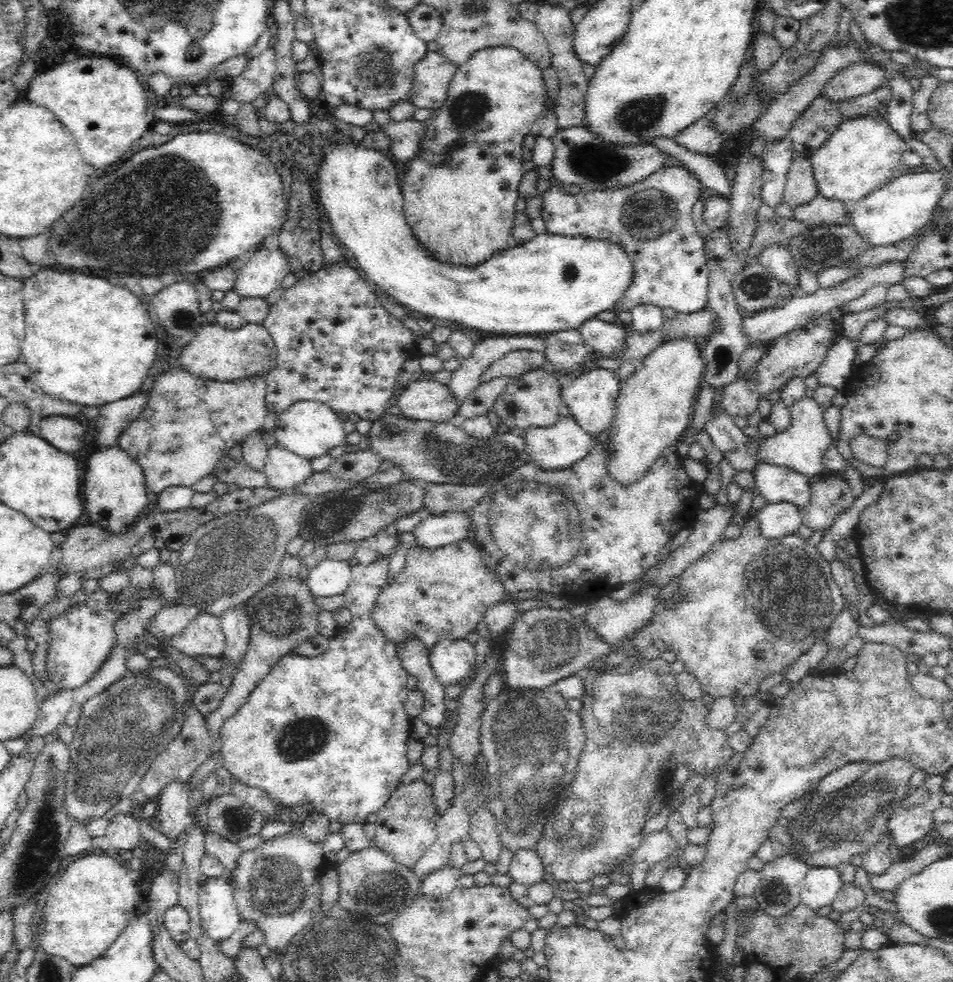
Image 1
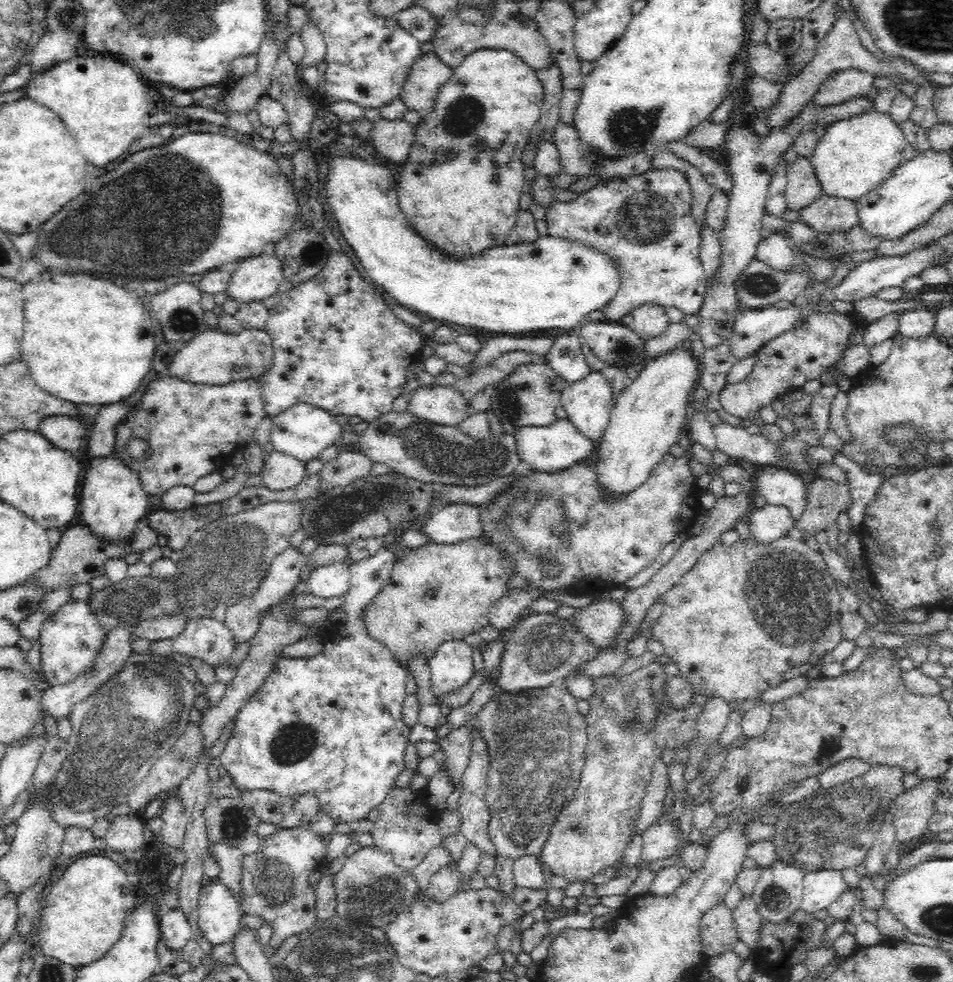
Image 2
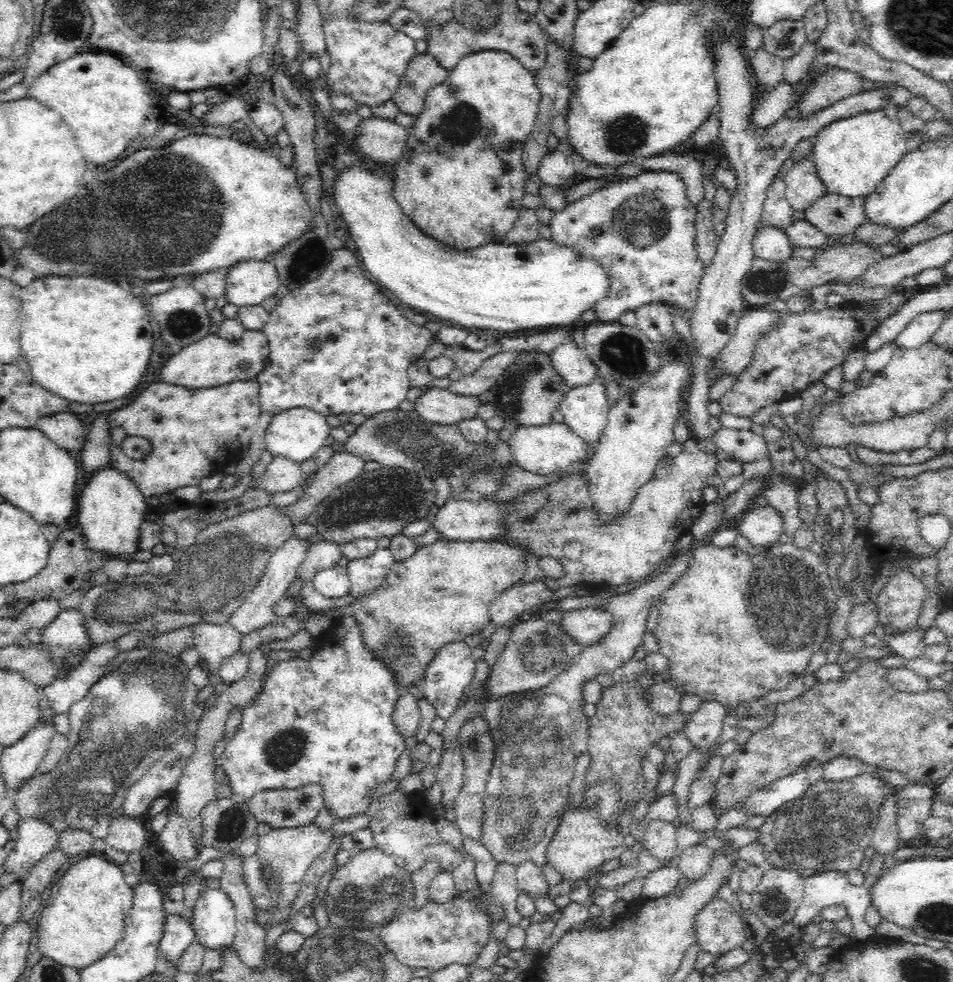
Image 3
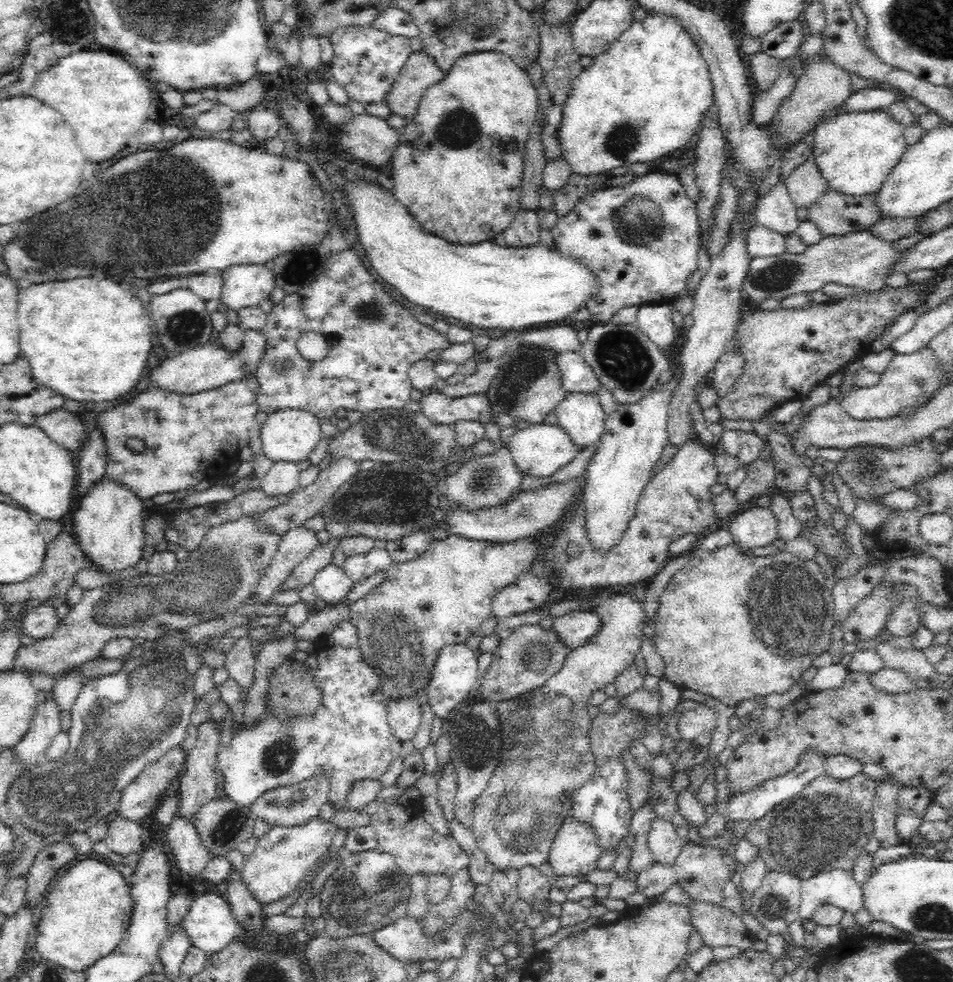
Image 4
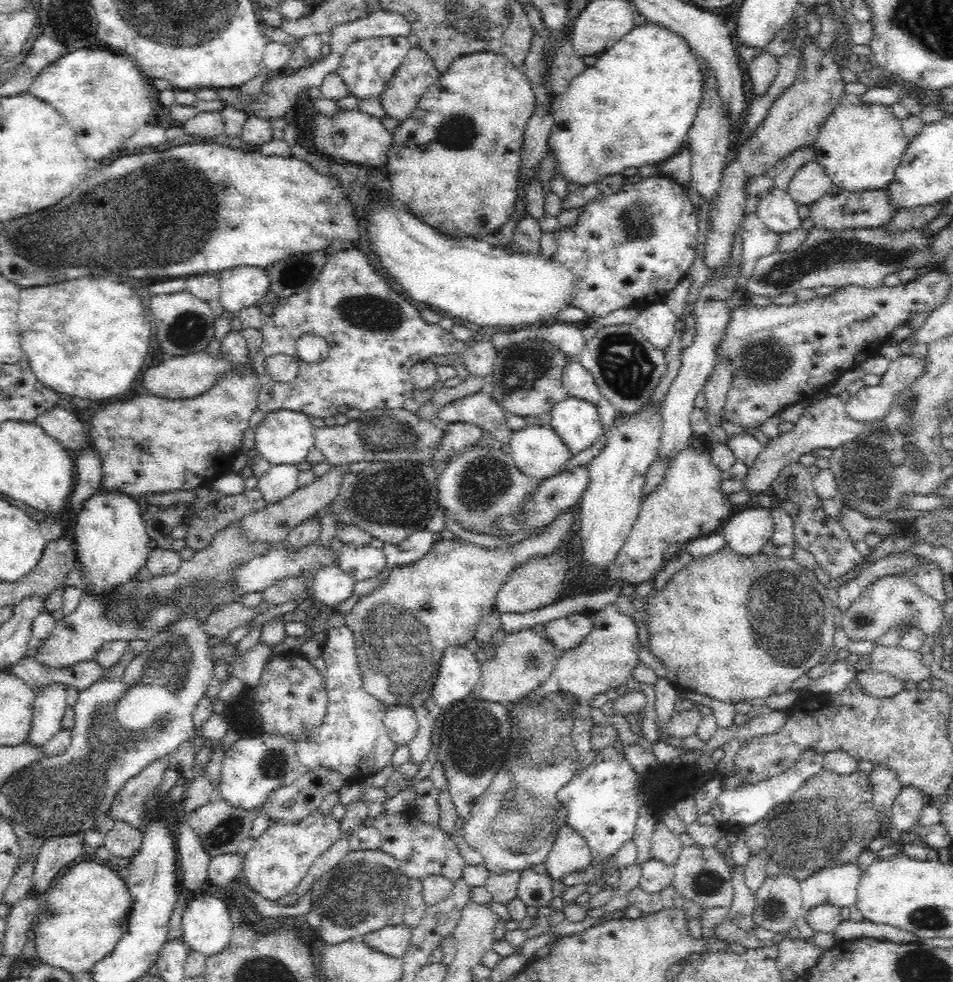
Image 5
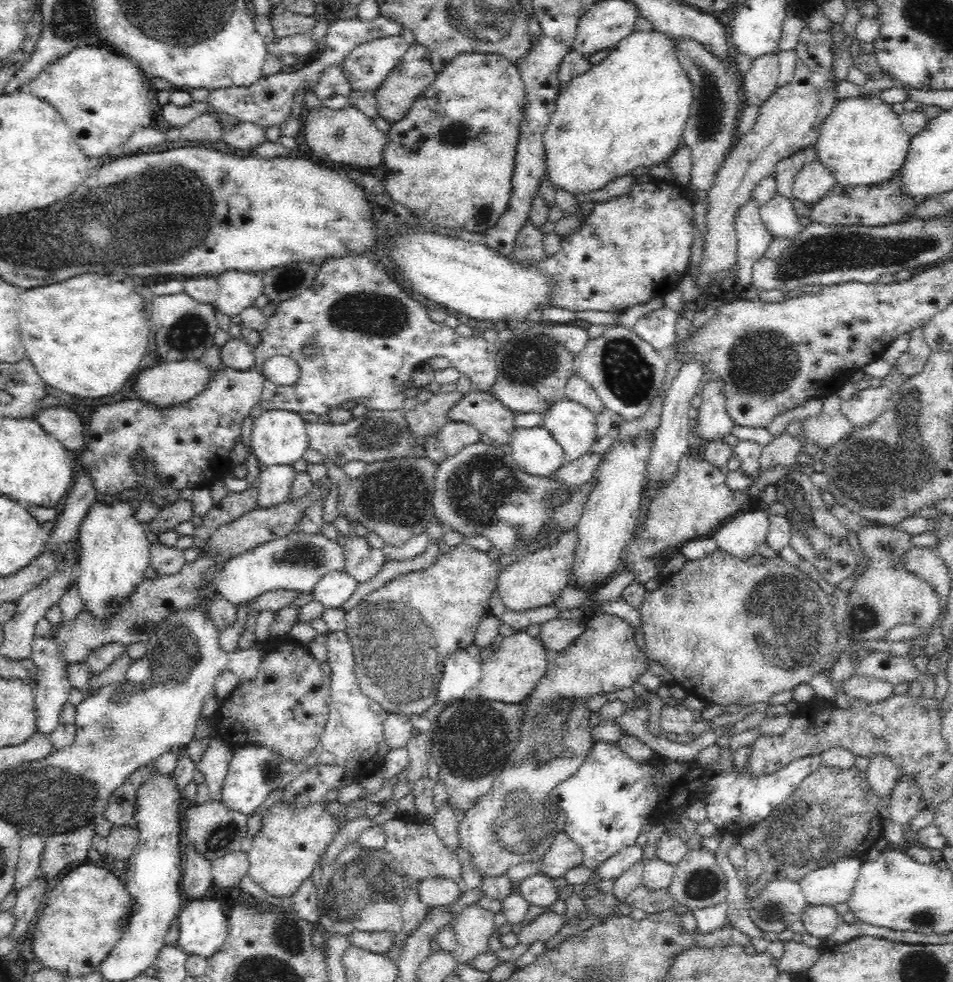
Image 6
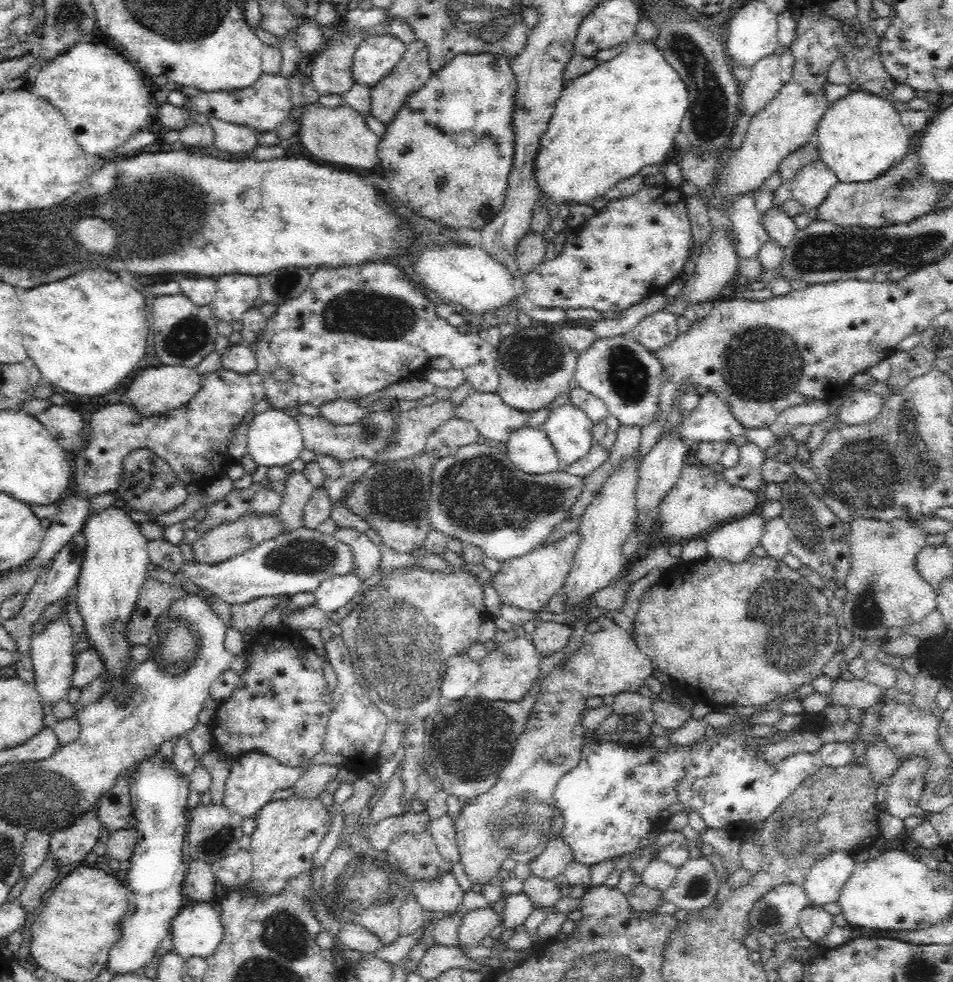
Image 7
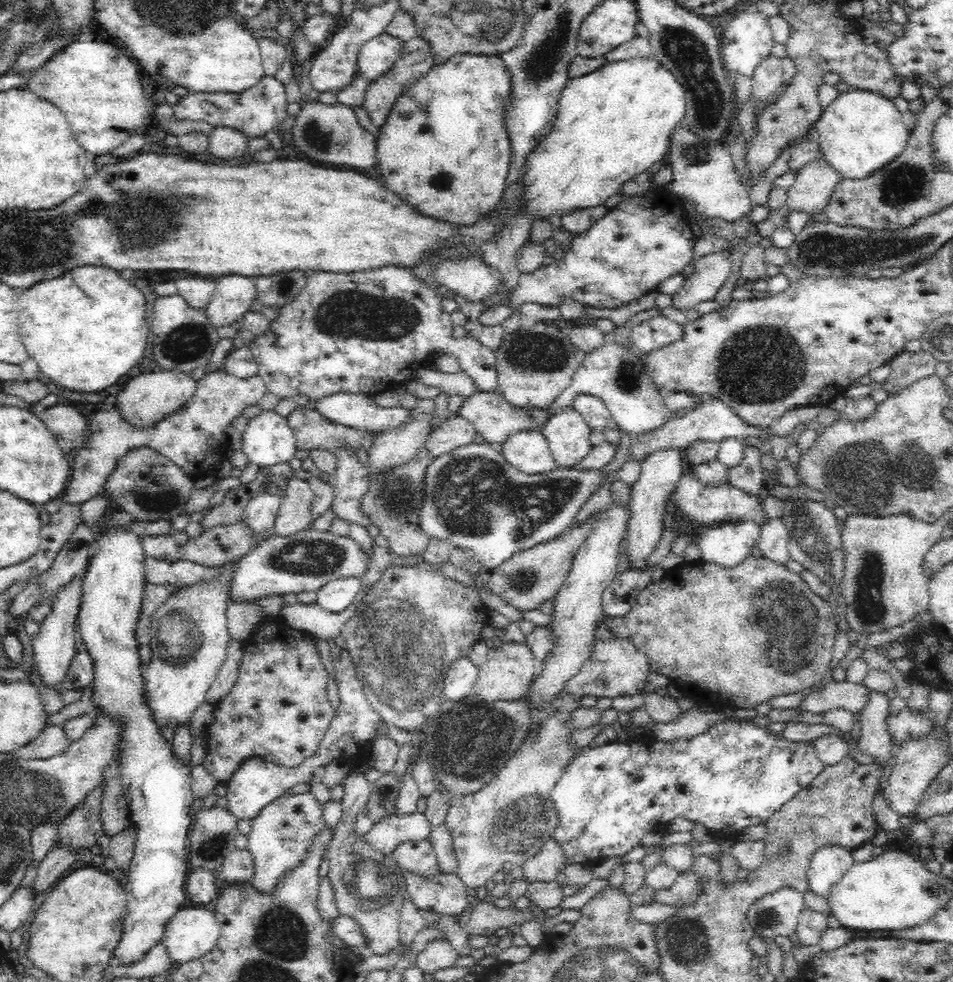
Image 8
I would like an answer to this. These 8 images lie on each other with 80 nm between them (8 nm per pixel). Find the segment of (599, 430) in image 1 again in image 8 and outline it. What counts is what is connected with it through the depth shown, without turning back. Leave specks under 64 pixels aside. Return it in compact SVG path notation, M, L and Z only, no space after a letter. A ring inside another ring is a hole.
M573 407L551 414L546 424L540 428L540 431L547 439L552 457L556 461L557 468L560 469L573 468L573 466L578 461L581 461L582 458L585 458L593 448L590 443L591 426L584 421L582 414L577 412Z

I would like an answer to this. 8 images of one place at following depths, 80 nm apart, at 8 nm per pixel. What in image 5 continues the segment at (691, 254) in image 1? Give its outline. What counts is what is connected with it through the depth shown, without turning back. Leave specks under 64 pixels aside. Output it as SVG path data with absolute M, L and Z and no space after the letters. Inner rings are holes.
M666 175L650 176L650 178L643 178L636 183L624 182L617 191L609 192L607 195L600 195L588 201L580 208L580 214L578 214L578 218L576 218L576 222L572 226L558 227L553 231L555 240L558 243L558 250L553 254L552 259L556 259L558 263L570 267L578 275L578 279L580 279L578 292L572 298L572 306L586 311L588 319L594 321L596 318L608 316L610 312L614 312L614 310L619 308L634 307L642 309L645 306L663 303L666 300L666 296L680 284L680 281L686 278L690 266L696 260L696 235L698 234L696 222L698 222L698 212L700 212L700 208L689 197L689 189Z

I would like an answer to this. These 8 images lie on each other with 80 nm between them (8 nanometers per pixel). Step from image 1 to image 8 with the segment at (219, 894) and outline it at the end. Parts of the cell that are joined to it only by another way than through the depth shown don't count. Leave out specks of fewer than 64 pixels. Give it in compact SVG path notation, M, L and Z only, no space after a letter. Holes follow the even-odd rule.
M204 906L181 909L166 928L164 945L171 960L178 964L206 956L220 939L221 929L215 912Z

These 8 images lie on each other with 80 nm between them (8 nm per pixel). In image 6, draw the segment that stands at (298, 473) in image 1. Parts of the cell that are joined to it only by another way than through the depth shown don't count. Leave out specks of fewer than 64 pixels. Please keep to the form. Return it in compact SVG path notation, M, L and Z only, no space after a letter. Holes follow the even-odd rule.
M267 465L257 480L259 506L270 508L288 499L297 473L292 465Z

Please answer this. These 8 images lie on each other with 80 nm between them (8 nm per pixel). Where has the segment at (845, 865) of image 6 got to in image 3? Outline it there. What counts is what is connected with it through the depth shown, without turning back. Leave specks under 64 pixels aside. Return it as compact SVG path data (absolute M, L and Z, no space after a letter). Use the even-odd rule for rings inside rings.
M836 870L824 871L820 874L814 874L805 878L803 888L803 900L797 908L793 925L802 930L812 928L812 920L821 914L823 908L844 904L847 915L852 919L853 931L850 939L867 940L875 934L875 929L869 927L864 921L864 914L869 906L872 906L872 897L869 896L868 886L852 886L844 873Z

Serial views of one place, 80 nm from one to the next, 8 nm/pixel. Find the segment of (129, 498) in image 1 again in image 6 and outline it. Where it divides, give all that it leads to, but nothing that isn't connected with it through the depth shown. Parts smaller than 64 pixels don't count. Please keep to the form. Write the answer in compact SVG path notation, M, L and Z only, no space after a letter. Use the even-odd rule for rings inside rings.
M99 496L78 527L75 586L80 591L83 604L94 615L104 616L145 578L152 544L146 538L146 525L136 518L136 509L137 503L131 500L116 498L107 503Z

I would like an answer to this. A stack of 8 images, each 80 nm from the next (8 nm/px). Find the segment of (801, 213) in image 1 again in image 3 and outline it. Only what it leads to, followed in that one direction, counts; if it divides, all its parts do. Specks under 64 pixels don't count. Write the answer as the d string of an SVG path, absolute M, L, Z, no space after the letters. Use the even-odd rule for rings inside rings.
M826 193L804 210L804 220L828 237L851 235L857 226L867 222L863 197L848 198Z

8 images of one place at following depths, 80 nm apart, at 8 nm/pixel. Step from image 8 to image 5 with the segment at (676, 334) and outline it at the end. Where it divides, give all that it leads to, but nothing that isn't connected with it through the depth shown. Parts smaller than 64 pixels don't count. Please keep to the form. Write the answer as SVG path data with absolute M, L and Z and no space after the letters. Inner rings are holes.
M664 303L645 306L634 320L634 325L642 331L644 337L659 349L665 349L676 332L681 321Z

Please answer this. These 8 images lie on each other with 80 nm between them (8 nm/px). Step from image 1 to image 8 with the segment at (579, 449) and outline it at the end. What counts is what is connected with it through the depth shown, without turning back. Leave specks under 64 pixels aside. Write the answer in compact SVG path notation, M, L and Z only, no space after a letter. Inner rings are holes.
M540 429L517 431L501 449L510 465L526 474L542 474L557 468L549 443Z

